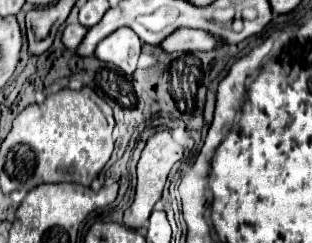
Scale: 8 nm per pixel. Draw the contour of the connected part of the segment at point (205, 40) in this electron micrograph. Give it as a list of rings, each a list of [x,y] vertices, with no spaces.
[[[180,28],[174,32],[174,36],[168,36],[160,48],[166,52],[192,52],[192,50],[212,50],[222,46],[222,42],[202,30],[190,30],[190,28]]]

